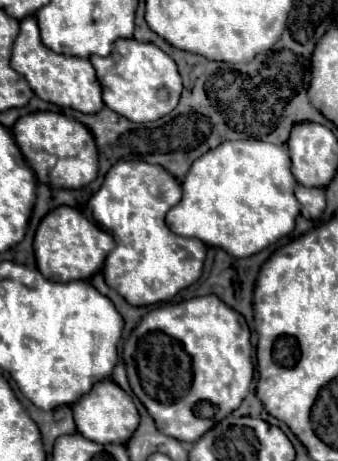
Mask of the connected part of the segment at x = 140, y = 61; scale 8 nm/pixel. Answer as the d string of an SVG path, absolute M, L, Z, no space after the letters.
M135 38L117 40L109 56L105 58L91 56L89 60L103 88L103 100L107 102L107 108L125 116L131 122L141 124L141 122L159 120L161 116L171 112L179 102L183 84L177 64L155 44L139 42Z

